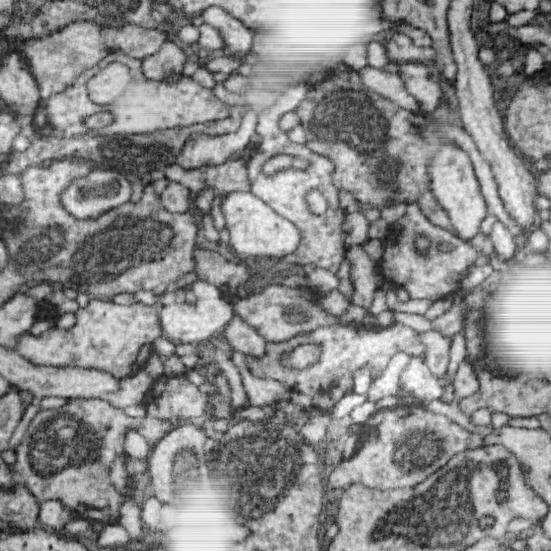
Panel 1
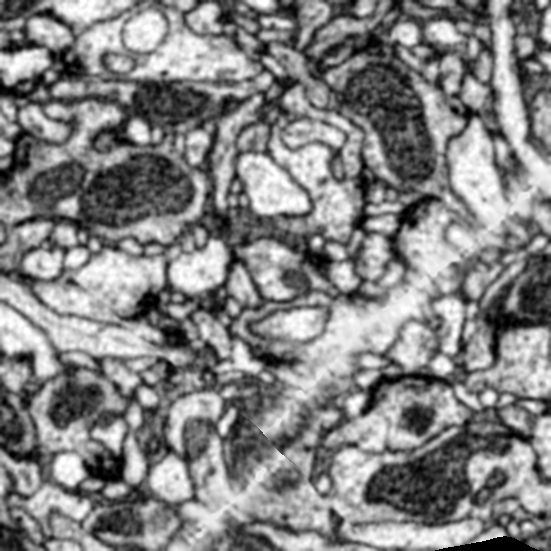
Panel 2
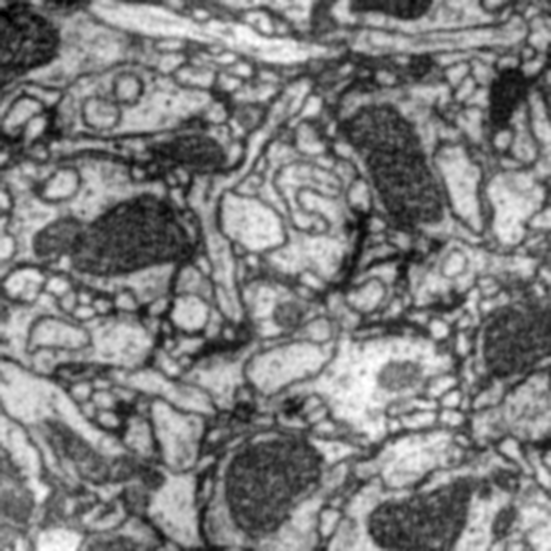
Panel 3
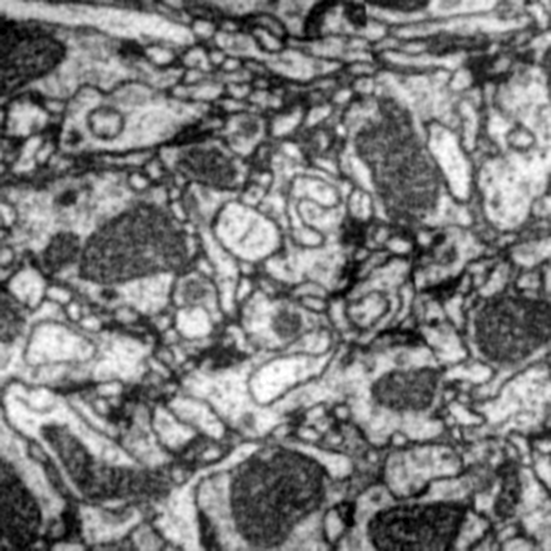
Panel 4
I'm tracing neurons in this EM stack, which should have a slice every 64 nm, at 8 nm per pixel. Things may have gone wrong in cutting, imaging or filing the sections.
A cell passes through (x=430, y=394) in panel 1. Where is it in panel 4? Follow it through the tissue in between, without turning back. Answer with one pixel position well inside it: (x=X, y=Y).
(x=462, y=414)

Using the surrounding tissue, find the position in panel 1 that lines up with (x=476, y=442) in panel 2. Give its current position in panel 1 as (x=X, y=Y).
(x=478, y=465)

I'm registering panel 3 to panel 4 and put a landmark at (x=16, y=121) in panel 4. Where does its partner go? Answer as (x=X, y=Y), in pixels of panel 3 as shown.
(x=13, y=110)

